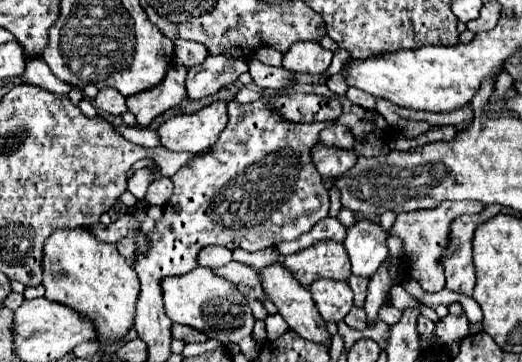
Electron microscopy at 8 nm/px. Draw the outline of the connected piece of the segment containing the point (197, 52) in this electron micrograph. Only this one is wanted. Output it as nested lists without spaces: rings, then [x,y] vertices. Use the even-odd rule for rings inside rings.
[[[177,39],[175,41],[175,61],[185,67],[193,67],[203,63],[207,57],[207,49],[195,41],[187,39]]]

